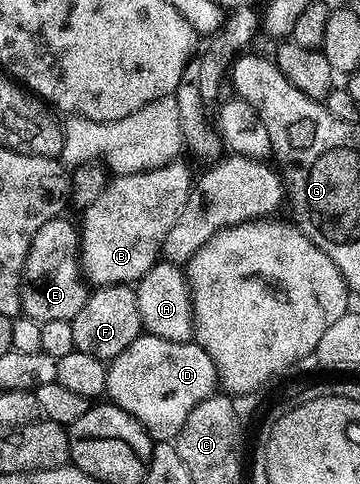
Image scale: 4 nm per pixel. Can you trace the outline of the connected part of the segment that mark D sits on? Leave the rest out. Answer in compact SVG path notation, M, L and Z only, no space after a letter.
M140 335L107 365L106 396L110 404L141 422L152 442L174 441L189 411L216 389L215 364L198 343L173 343L169 339Z

